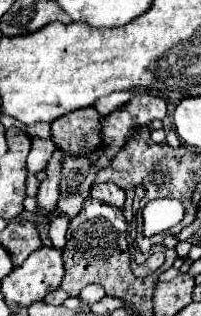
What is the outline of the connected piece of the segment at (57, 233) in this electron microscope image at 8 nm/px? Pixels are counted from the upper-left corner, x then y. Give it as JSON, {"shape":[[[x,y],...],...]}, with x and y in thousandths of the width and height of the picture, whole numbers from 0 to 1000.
{"shape":[[[299,668],[299,674],[259,693],[259,706],[249,706],[249,756],[259,756],[259,775],[318,788],[328,718],[338,718],[338,680]]]}

